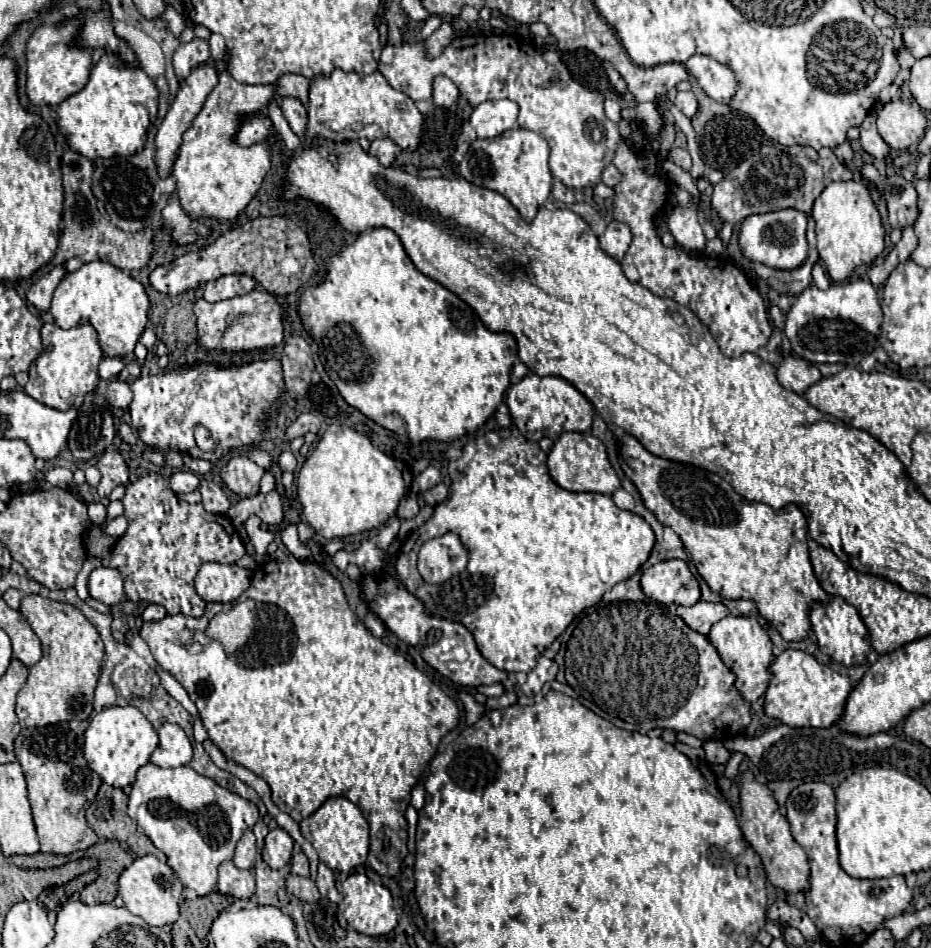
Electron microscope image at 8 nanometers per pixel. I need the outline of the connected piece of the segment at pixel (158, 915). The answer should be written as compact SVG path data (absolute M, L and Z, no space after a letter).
M155 856L137 858L119 876L119 896L123 898L125 908L131 914L141 916L149 926L165 926L177 922L181 892L183 892L183 884L179 876L169 866L165 868Z

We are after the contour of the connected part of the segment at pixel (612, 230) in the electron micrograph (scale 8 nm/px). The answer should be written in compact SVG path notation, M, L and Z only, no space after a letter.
M617 220L609 222L609 224L607 224L607 230L599 236L601 248L603 248L609 256L613 256L613 258L617 258L617 260L621 260L623 254L627 252L629 240L631 240L629 226L627 226L627 224L621 224L621 222L617 222Z

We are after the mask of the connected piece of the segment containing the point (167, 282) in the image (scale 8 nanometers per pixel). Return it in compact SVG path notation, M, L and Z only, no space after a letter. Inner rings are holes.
M259 216L251 222L237 226L231 232L223 234L207 248L203 248L199 252L189 252L183 258L177 258L175 262L171 262L167 266L155 268L149 276L149 282L157 292L177 296L189 288L199 286L201 282L217 280L219 276L225 276L225 274L249 274L249 276L257 278L257 282L263 290L275 294L275 296L281 296L281 294L291 294L297 288L301 288L313 276L315 268L317 266L313 260L311 244L309 244L309 238L303 228L299 228L295 222L291 222L289 218L283 218L283 216L273 216L273 218ZM285 258L295 258L299 262L299 272L295 272L293 276L283 276L281 262Z

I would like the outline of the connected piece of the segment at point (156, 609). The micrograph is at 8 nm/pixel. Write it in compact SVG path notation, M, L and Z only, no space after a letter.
M149 604L143 612L143 622L159 622L167 616L165 608L163 606L157 606L157 604Z

